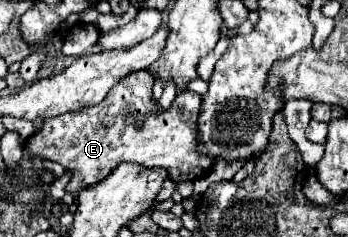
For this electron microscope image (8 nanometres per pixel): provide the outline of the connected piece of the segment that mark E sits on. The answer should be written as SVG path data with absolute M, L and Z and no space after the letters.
M139 70L115 84L101 104L47 118L43 130L25 142L25 154L31 160L51 160L65 166L71 172L67 192L99 184L121 162L133 162L143 168L165 168L173 182L197 180L213 166L213 158L201 156L195 150L199 108L201 96L183 90L175 96L169 110L163 110L153 98L153 74Z

